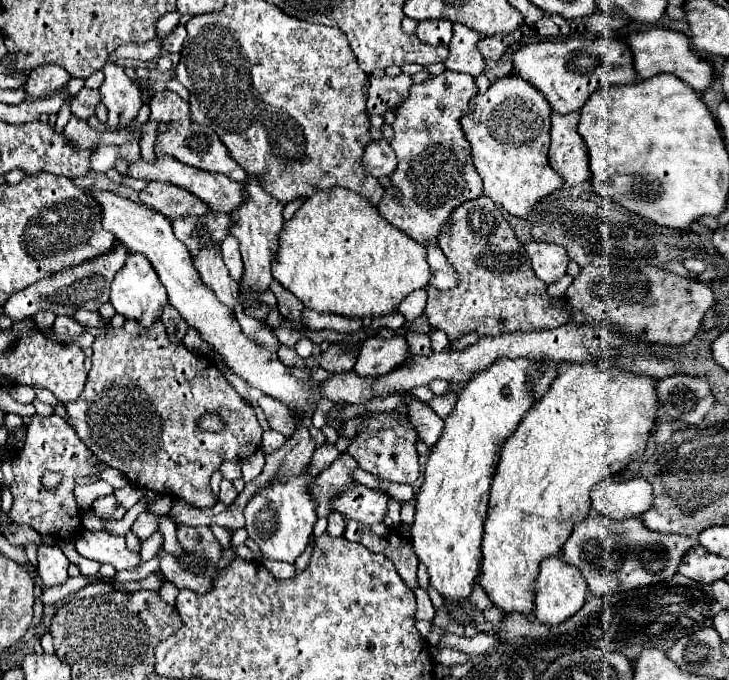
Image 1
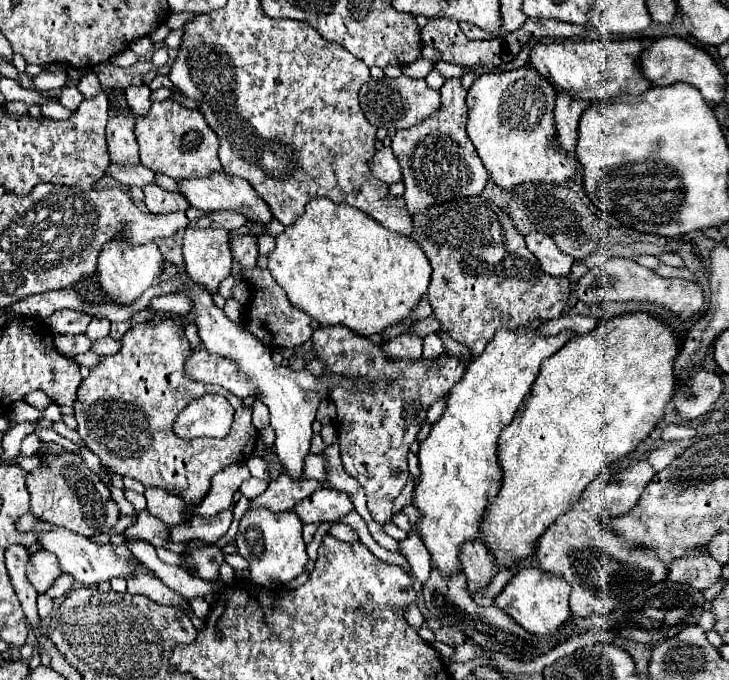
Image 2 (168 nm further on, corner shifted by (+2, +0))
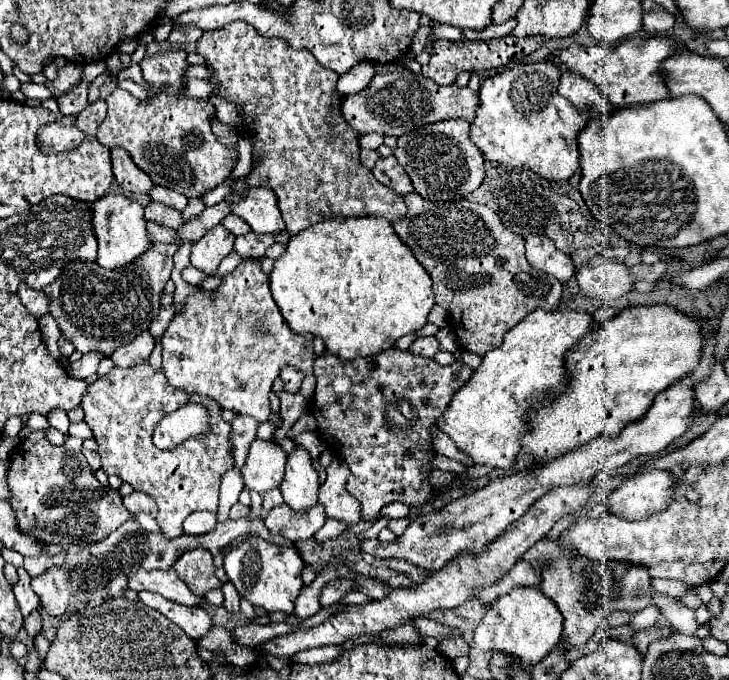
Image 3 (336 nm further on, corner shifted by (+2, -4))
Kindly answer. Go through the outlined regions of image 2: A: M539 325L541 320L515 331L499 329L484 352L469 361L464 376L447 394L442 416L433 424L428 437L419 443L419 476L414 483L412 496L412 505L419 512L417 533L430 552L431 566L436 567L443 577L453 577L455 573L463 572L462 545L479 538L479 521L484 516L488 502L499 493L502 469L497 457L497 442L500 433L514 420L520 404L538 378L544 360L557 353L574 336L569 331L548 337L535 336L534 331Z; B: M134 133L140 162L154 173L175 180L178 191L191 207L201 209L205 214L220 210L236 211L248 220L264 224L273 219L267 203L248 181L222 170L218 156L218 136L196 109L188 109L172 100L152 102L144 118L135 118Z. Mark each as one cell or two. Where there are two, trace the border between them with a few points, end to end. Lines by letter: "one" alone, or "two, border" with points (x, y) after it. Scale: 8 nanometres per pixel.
A: one
B: two, border (221, 170), (212, 171), (205, 176), (193, 176), (175, 180)

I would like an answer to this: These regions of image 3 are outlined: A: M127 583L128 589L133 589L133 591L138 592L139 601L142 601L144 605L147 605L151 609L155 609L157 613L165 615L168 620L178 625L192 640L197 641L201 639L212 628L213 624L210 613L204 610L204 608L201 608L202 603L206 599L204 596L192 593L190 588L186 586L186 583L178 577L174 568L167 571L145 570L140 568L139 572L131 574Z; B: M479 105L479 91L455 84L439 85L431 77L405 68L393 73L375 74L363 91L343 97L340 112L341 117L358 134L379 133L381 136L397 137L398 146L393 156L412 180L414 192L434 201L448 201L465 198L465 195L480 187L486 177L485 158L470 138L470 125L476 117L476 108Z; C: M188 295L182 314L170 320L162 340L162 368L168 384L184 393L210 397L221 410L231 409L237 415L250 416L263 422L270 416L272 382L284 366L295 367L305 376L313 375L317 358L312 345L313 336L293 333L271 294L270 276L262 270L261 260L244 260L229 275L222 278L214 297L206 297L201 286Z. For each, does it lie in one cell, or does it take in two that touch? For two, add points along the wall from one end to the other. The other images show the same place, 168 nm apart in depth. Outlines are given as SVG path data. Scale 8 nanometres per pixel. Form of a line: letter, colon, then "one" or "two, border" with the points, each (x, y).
A: two, border (138, 592), (142, 590), (155, 592), (174, 603), (186, 607), (200, 608)
B: two, border (470, 123), (462, 118), (448, 118), (420, 125), (415, 129), (405, 132), (398, 138)
C: one

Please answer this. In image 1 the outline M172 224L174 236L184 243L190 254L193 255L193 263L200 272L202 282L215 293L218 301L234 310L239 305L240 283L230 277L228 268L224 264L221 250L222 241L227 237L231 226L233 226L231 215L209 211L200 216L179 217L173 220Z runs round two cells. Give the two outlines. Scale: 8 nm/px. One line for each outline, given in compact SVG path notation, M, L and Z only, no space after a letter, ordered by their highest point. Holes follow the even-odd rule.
M209 211L200 216L182 216L172 221L174 236L196 256L200 249L222 244L233 222L231 215Z
M214 244L200 249L198 254L193 256L193 263L200 272L202 282L204 282L207 287L215 293L218 301L221 301L223 305L226 305L231 310L234 310L235 307L239 305L240 283L234 281L234 279L230 277L228 268L226 267L226 264L224 264L222 257L221 244Z

